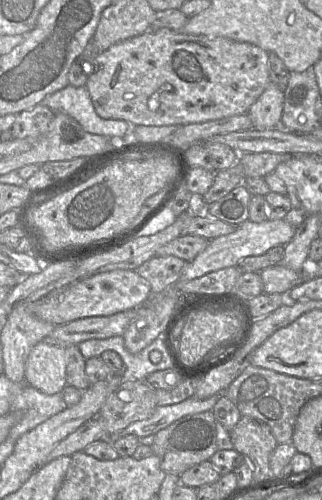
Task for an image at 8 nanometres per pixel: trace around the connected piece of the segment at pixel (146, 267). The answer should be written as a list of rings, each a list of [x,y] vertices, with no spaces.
[[[155,256],[136,271],[150,285],[154,295],[163,293],[179,281],[186,261],[176,256]]]

